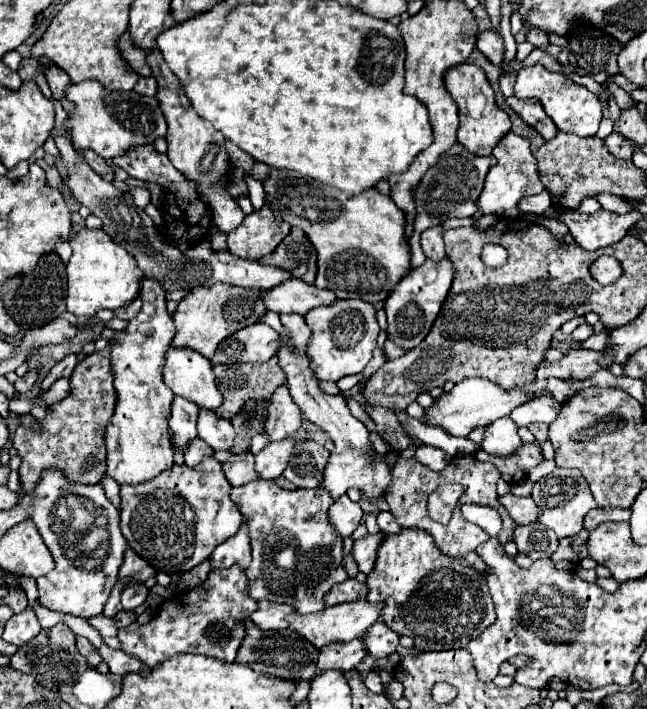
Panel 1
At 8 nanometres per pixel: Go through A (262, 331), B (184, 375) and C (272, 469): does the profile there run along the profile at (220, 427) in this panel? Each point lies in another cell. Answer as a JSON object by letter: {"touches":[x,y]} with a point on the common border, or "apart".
{"A":"apart","B":{"touches":[207,408]},"C":"apart"}

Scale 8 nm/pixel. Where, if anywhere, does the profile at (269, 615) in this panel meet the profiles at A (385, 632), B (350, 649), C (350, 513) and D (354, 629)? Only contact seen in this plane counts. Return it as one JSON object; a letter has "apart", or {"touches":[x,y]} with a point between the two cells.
{"A":"apart","B":"apart","C":"apart","D":{"touches":[286,620]}}

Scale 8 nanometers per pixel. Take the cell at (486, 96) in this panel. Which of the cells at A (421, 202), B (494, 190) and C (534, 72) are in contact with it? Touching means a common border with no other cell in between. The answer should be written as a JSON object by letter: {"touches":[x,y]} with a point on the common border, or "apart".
{"A":{"touches":[472,152]},"B":{"touches":[498,142]},"C":"apart"}

